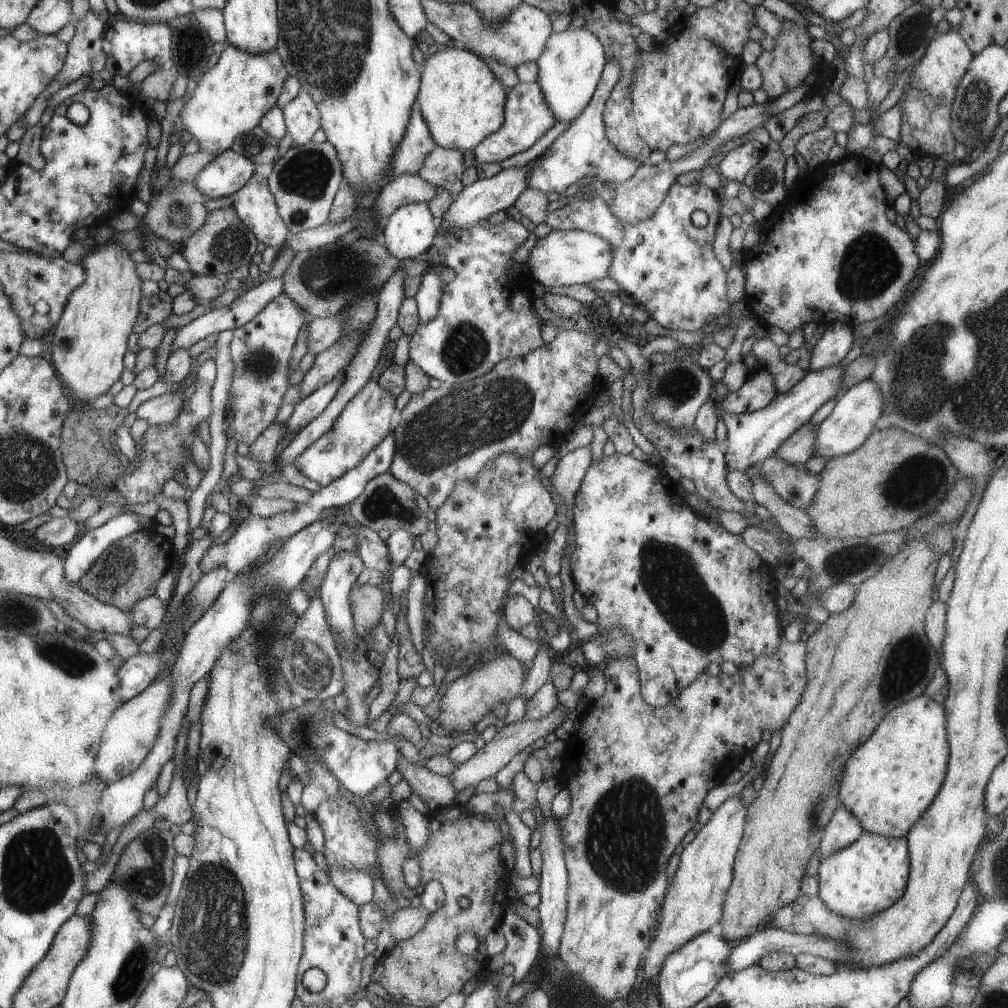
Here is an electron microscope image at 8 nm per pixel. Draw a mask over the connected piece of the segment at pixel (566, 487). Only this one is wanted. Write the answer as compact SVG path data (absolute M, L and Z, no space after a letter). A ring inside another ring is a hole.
M591 444L584 448L576 448L558 462L556 472L550 478L553 490L561 495L570 506L574 505L575 495L592 464L592 459Z

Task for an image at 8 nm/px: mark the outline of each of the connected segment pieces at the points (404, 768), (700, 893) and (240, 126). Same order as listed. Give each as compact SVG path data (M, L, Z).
M400 755L397 770L410 784L411 790L417 792L422 800L428 803L430 812L447 807L458 793L449 776L432 773L421 762L410 763Z
M740 795L728 798L682 851L678 870L669 892L666 892L666 901L663 902L657 936L650 944L646 956L644 985L652 983L657 986L657 977L665 959L694 936L709 931L712 925L721 920L724 915L725 895L732 886L733 865L744 839L747 814L748 808L742 804Z
M228 41L223 45L224 50L220 59L197 82L196 90L180 114L188 130L185 134L187 138L196 138L200 142L201 149L217 155L229 149L240 134L249 132L261 124L264 116L277 105L283 87L290 76L281 54L276 49L266 53L248 53Z

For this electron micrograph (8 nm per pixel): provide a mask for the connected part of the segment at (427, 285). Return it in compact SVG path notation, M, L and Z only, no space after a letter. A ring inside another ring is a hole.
M432 265L424 272L420 290L415 296L420 324L435 318L439 312L439 300L445 284L436 274L435 266L441 267L443 265Z

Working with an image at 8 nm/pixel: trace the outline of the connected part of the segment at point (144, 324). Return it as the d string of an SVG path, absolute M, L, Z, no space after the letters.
M160 291L158 294L152 297L143 297L141 303L138 306L140 310L138 312L137 321L134 324L134 333L144 333L150 327L153 327L157 323L162 323L170 315L173 314L173 299L169 296L168 292Z

